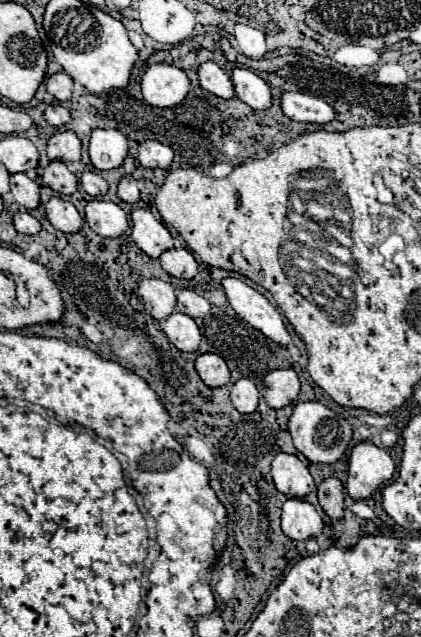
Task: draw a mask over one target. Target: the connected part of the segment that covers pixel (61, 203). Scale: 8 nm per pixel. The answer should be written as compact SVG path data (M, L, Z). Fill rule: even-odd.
M50 198L48 204L46 204L46 216L48 216L48 222L64 232L64 234L70 234L70 232L78 232L80 226L84 224L82 216L78 214L76 206L70 202L70 200L64 200L64 198Z

